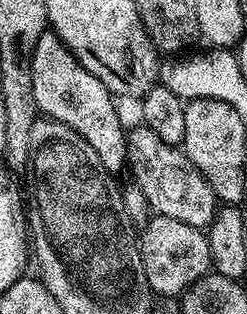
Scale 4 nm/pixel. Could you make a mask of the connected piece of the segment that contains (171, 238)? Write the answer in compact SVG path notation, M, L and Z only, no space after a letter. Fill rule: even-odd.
M152 215L150 219L138 233L145 278L156 297L182 297L188 286L212 271L207 233L204 229L189 226L189 222L177 222L177 218Z

